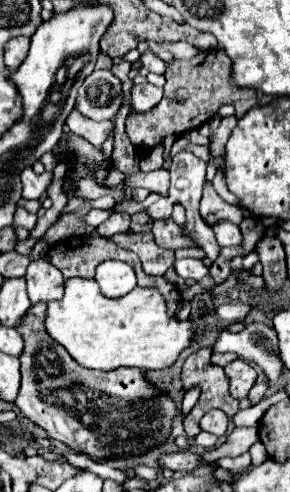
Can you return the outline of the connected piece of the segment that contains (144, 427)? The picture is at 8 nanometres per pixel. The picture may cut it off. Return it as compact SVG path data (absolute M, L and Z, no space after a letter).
M34 304L26 312L26 316L18 322L16 330L24 338L24 350L20 354L22 362L22 384L20 392L16 398L16 406L22 410L24 416L28 416L34 424L44 428L50 438L60 440L68 444L76 452L90 454L92 458L110 458L110 456L130 456L130 454L140 454L164 438L170 436L170 422L178 414L176 404L164 396L162 392L156 392L146 378L144 370L140 368L120 368L120 370L90 370L80 366L76 360L70 358L70 354L54 342L46 330L44 330L44 304Z

